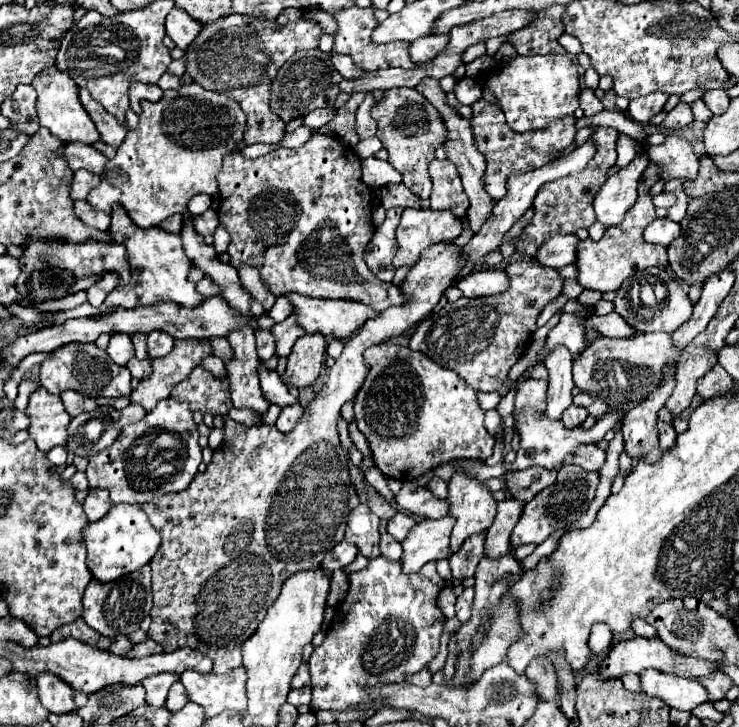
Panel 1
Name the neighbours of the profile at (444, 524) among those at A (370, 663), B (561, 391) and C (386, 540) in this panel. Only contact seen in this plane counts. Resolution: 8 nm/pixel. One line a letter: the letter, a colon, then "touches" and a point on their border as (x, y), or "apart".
A: touches (416, 571)
B: apart
C: touches (402, 551)

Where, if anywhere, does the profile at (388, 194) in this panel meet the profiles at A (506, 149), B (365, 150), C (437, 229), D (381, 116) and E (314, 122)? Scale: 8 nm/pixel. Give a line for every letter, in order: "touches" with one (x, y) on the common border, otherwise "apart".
A: apart
B: apart
C: touches (411, 207)
D: touches (411, 190)
E: apart

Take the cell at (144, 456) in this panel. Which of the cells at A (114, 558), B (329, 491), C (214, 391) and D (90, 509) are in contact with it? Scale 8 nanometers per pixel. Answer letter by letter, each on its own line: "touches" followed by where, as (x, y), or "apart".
A: touches (127, 503)
B: touches (170, 492)
C: touches (182, 401)
D: touches (107, 491)

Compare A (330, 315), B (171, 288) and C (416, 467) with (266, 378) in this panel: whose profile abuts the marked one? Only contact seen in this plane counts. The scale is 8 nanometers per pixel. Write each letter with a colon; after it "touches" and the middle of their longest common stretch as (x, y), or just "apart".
A: apart
B: apart
C: apart

